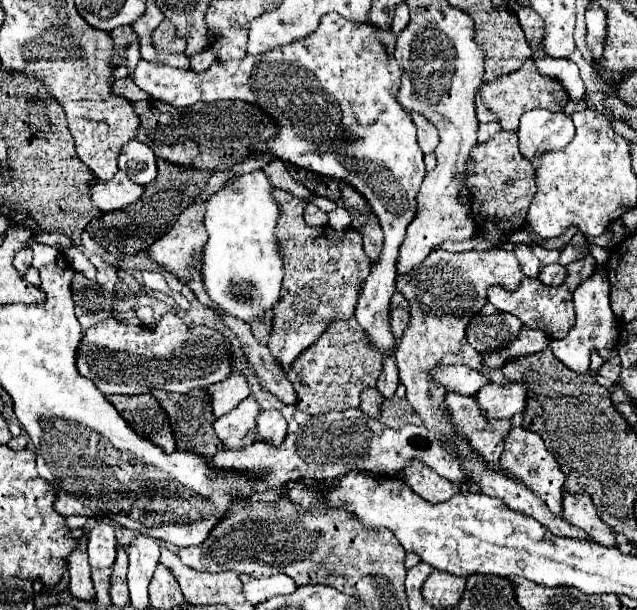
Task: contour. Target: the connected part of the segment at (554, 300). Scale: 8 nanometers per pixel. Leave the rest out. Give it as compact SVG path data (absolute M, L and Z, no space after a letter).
M588 255L588 257L568 265L568 277L564 279L562 285L542 285L540 281L532 281L532 279L522 279L522 285L518 285L516 291L508 291L508 289L494 285L488 289L488 301L492 305L496 305L496 309L500 309L500 311L516 315L524 325L540 327L548 337L562 339L574 325L572 293L582 281L586 281L594 273L594 267L596 267L596 261L592 255Z

